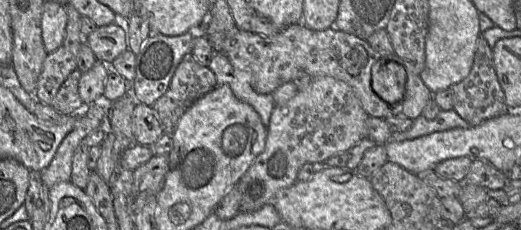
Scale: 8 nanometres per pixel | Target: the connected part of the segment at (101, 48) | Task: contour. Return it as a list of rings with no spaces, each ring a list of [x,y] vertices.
[[[116,23],[97,27],[84,42],[92,49],[96,60],[107,65],[128,50],[127,32]]]

